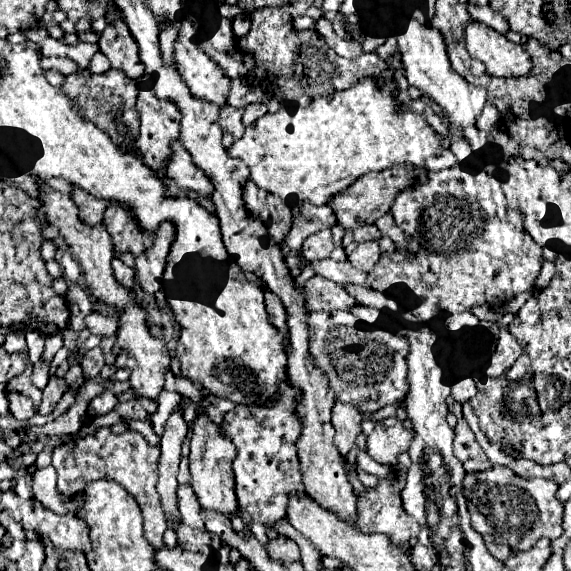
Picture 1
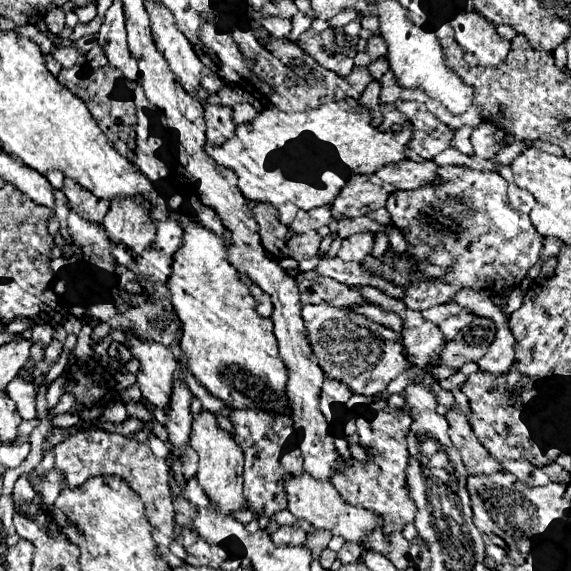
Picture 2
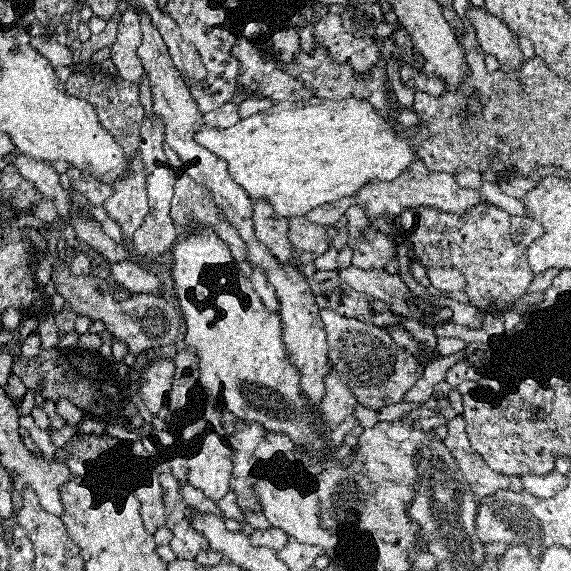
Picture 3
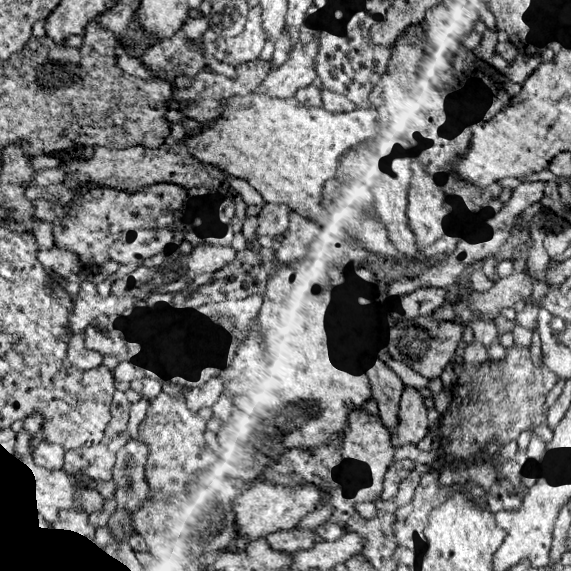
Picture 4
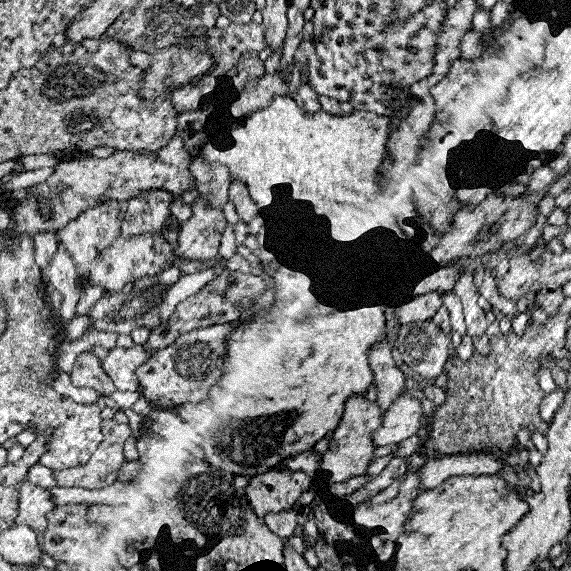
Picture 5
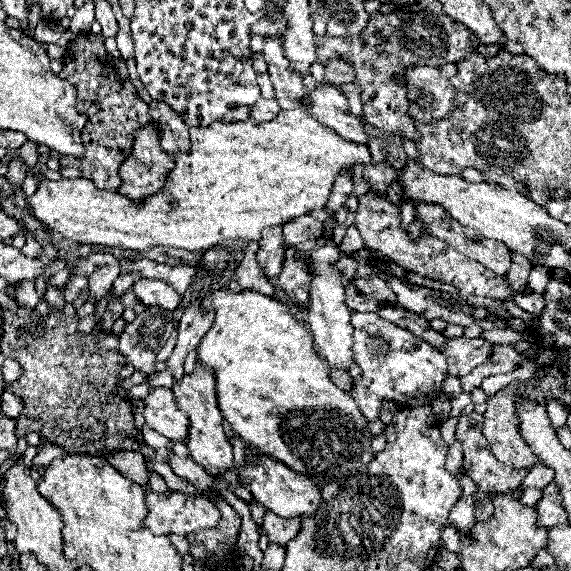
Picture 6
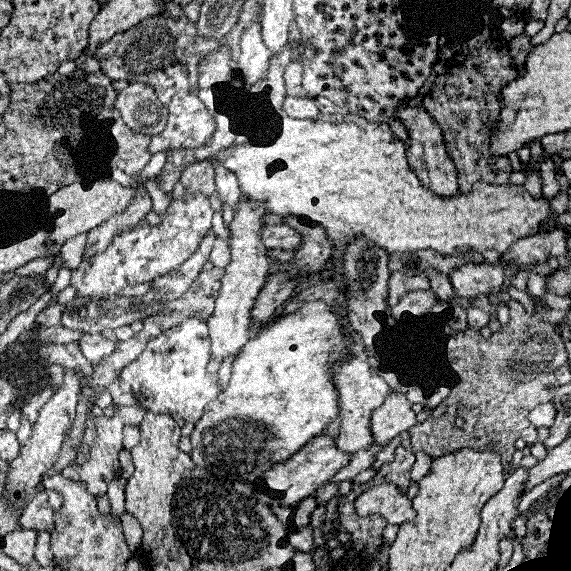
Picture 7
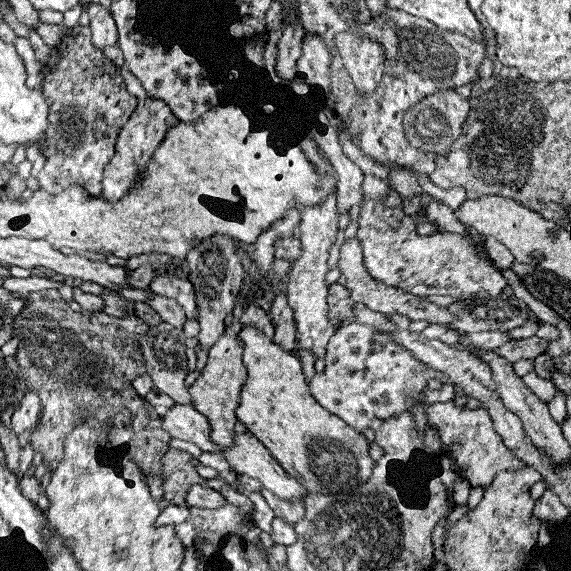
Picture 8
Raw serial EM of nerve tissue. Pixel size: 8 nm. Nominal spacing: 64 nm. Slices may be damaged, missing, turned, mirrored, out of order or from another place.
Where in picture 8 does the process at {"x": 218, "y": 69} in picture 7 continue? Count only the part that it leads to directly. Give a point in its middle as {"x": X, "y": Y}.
{"x": 364, "y": 60}

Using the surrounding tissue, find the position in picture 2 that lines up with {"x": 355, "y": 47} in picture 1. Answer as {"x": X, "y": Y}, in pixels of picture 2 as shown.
{"x": 346, "y": 58}

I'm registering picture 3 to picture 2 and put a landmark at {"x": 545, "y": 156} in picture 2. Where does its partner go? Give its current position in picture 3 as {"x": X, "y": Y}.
{"x": 553, "y": 184}

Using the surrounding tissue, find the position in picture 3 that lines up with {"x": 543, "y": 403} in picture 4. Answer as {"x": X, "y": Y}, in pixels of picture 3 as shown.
{"x": 23, "y": 380}

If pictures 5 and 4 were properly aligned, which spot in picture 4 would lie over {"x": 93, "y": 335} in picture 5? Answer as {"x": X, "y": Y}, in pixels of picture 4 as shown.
{"x": 104, "y": 304}

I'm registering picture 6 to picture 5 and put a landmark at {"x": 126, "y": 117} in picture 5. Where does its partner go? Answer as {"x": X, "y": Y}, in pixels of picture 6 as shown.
{"x": 457, "y": 133}

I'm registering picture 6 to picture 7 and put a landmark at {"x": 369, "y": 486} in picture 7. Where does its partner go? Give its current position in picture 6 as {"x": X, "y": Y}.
{"x": 206, "y": 499}

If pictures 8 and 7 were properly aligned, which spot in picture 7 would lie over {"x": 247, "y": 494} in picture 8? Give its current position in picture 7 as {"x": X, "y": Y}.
{"x": 333, "y": 499}

